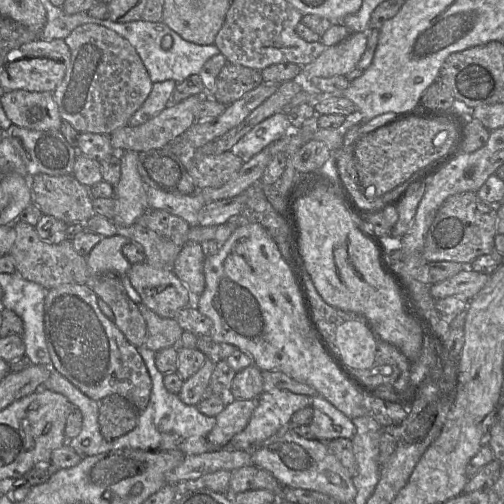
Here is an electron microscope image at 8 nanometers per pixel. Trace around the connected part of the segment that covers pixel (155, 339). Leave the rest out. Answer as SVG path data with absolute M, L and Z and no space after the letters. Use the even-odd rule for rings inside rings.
M140 303L138 309L146 324L146 340L144 346L153 352L168 347L177 347L183 329L175 318L163 318Z

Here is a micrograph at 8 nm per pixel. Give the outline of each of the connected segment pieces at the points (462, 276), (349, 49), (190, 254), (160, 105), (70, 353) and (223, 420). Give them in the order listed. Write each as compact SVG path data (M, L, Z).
M461 271L442 282L430 286L430 294L434 300L454 296L466 301L474 298L488 283L490 275Z
M352 33L338 44L328 46L311 63L301 67L301 72L294 78L303 91L317 91L311 80L314 77L346 75L351 72L366 50L367 33Z
M187 241L184 243L172 269L172 272L190 292L192 304L194 303L194 300L198 300L205 289L205 276L203 269L205 258L206 256L204 255L199 243Z
M174 80L154 83L151 93L142 106L132 115L128 125L138 126L158 115L169 105L176 85L177 82Z
M86 283L62 285L47 291L44 327L50 367L92 400L99 402L108 395L118 394L143 411L152 387L147 367L137 347L102 313L98 299Z
M235 399L215 417L216 424L207 436L213 450L229 447L231 439L248 424L257 405L257 399Z

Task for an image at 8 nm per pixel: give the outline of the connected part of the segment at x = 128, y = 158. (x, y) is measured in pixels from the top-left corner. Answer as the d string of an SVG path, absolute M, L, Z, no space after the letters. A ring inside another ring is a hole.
M138 152L120 153L121 176L114 188L116 214L111 220L118 226L130 226L151 209L148 207L146 184L137 169Z

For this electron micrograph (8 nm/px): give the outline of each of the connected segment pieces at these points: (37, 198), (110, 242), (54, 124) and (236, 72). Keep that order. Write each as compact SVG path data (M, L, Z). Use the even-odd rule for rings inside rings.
M38 173L30 177L32 202L39 207L45 215L52 216L65 224L83 224L90 219L95 212L92 207L92 196L89 189L73 175L52 176Z
M123 236L103 237L86 257L91 276L104 273L125 276L132 264L124 256L122 248L130 242Z
M5 91L3 109L12 124L31 130L59 130L62 118L51 92Z
M227 62L217 76L214 91L212 93L206 91L206 93L208 93L209 97L214 98L221 104L229 105L262 83L261 71L240 64Z

